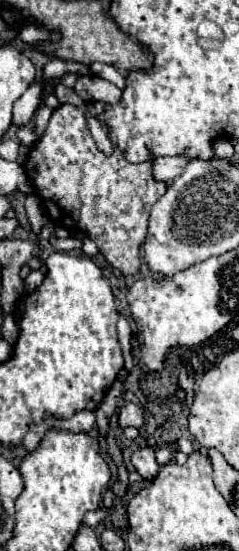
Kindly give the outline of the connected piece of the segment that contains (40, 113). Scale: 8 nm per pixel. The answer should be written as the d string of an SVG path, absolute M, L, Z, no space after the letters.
M43 106L35 112L35 132L37 132L37 136L43 136L43 132L47 128L47 120L50 119L52 111L47 106Z

